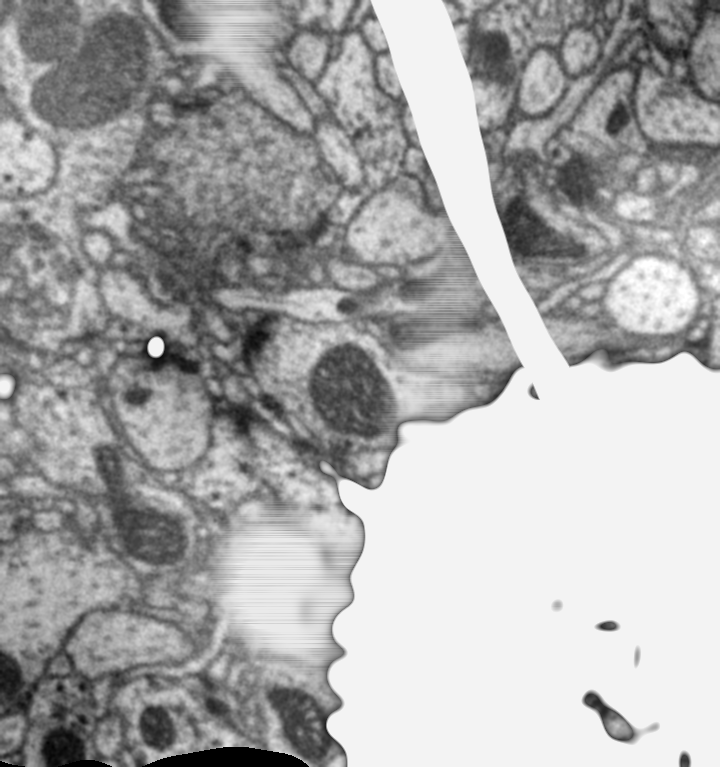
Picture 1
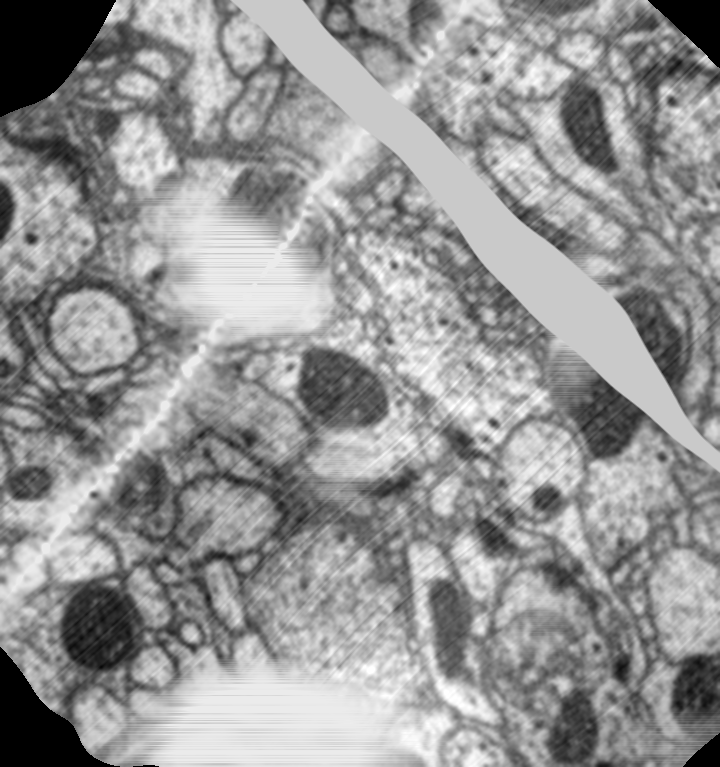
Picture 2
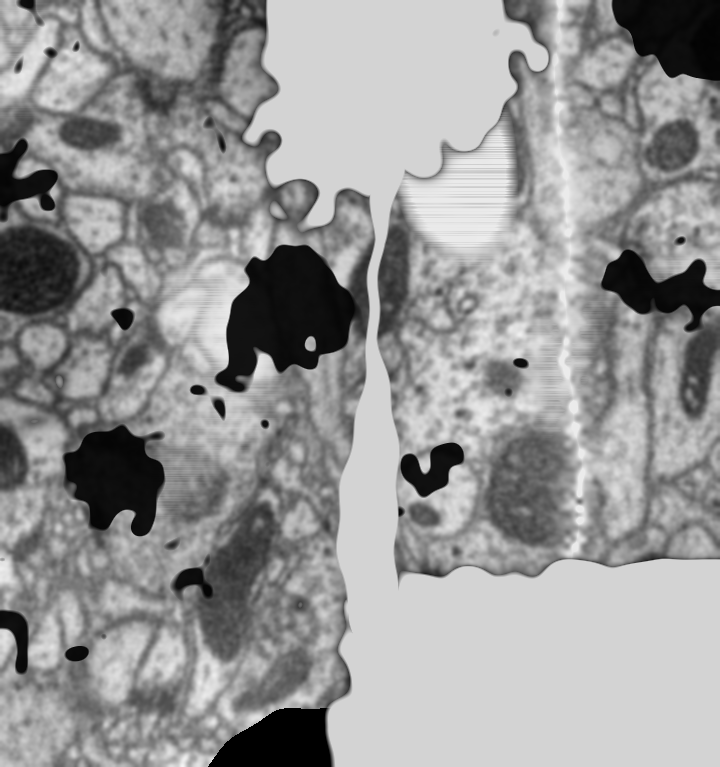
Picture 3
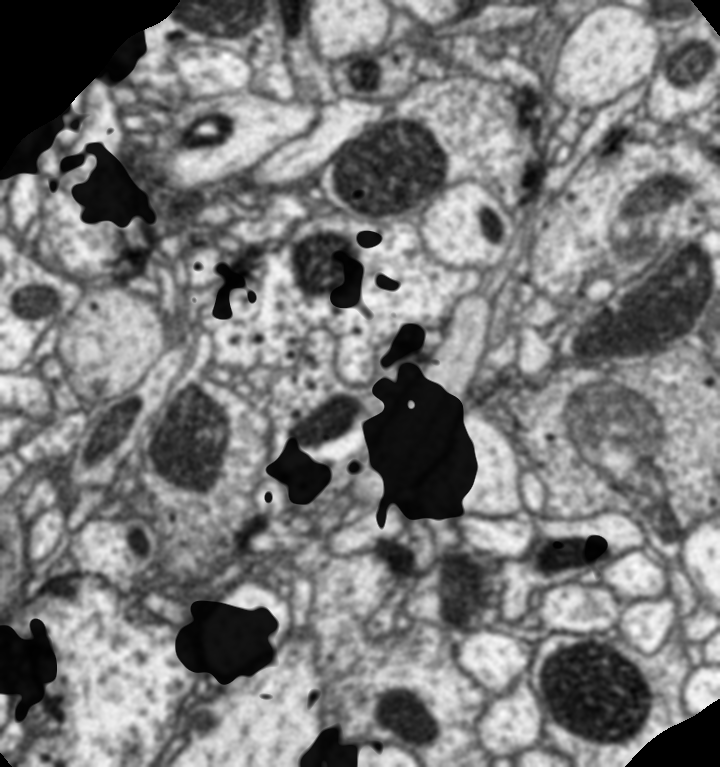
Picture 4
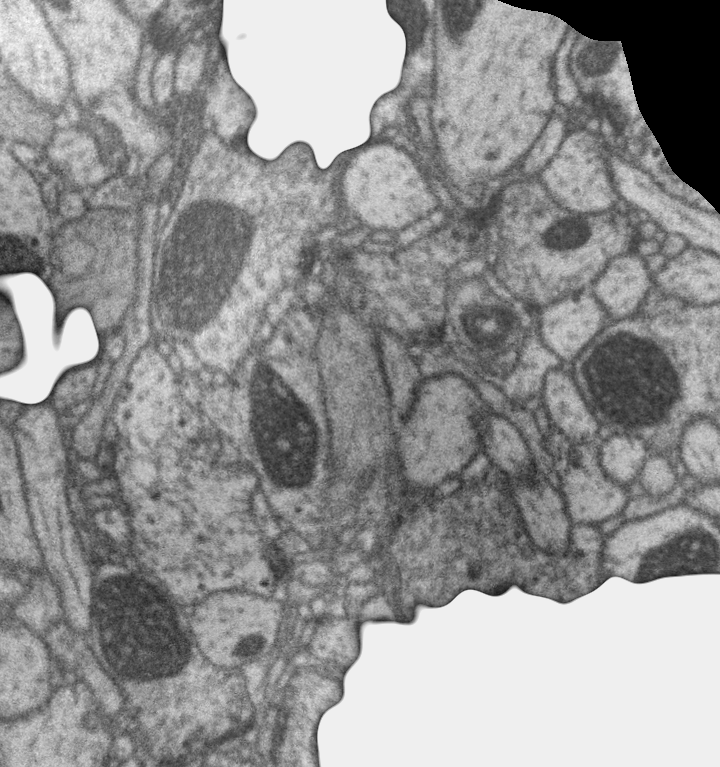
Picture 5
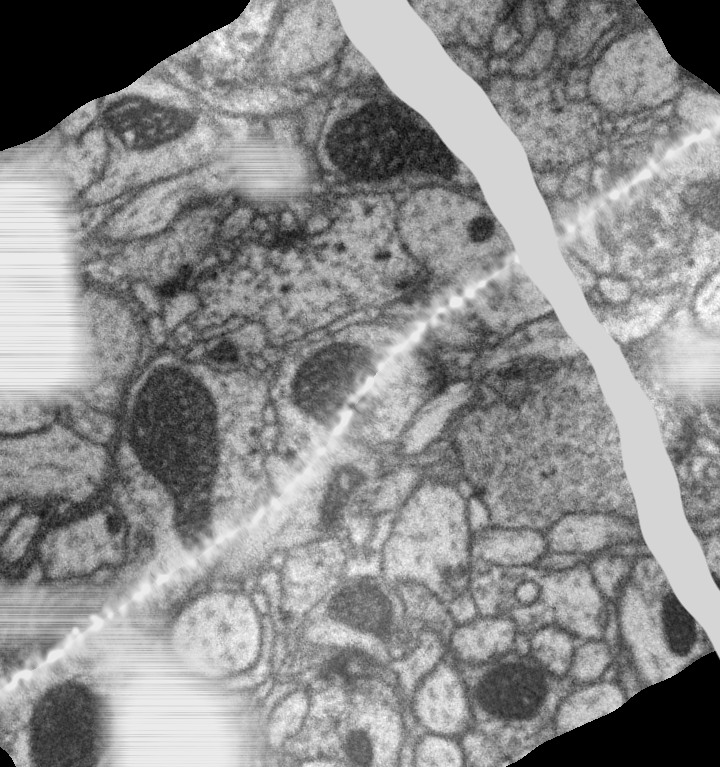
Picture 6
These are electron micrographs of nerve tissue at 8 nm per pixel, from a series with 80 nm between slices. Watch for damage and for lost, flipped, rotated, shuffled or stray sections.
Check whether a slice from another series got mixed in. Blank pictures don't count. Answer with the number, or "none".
none

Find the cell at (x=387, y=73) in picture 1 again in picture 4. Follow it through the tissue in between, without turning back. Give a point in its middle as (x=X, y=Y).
(x=646, y=623)

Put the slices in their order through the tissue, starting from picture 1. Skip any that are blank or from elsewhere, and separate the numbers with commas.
1, 6, 2, 5, 3, 4

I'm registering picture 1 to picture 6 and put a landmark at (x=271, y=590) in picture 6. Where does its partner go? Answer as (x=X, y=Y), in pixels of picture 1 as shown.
(x=572, y=302)

